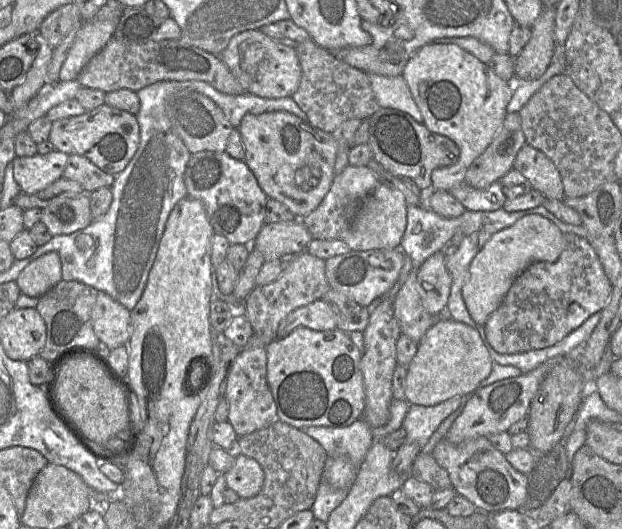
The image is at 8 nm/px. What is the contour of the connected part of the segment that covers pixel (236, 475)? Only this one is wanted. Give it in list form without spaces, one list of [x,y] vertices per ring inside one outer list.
[[[235,453],[234,465],[224,474],[227,488],[234,490],[240,498],[252,498],[263,488],[265,474],[253,458]]]

